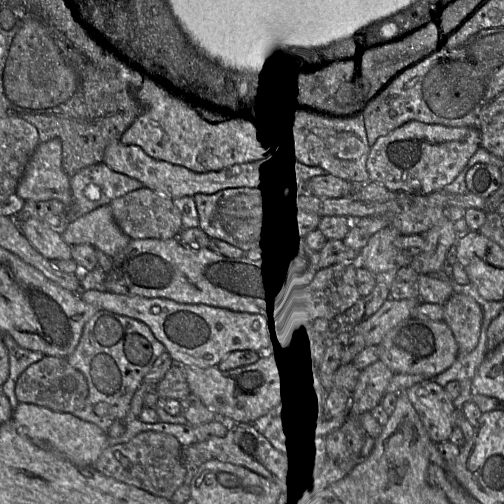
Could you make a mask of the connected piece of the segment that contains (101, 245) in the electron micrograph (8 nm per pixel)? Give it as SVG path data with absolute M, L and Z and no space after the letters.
M109 204L69 222L61 235L71 247L90 244L110 257L120 253L131 240L115 223Z

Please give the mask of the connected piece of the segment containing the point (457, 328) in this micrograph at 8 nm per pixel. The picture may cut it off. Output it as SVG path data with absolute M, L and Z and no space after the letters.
M455 293L443 307L443 321L450 327L458 343L458 356L470 353L480 338L483 321L480 304L468 293Z

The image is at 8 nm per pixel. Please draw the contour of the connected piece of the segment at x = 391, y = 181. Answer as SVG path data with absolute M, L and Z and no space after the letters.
M409 122L371 147L367 160L370 182L383 185L389 191L430 195L451 184L481 147L478 130Z

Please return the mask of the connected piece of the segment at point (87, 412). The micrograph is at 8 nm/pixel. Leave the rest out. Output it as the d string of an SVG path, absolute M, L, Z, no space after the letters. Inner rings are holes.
M103 309L95 313L85 323L76 349L66 357L69 364L84 375L88 384L84 407L71 414L97 425L108 435L115 421L126 418L135 393L156 359L165 351L165 347L143 322ZM100 402L109 404L106 416L95 413L95 406Z

